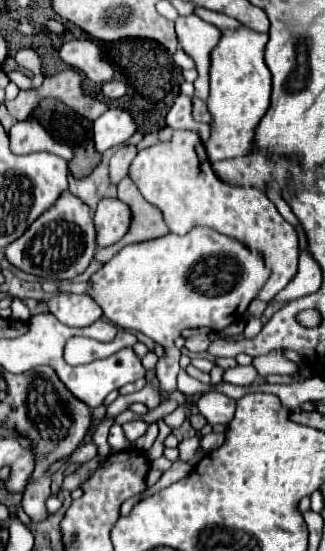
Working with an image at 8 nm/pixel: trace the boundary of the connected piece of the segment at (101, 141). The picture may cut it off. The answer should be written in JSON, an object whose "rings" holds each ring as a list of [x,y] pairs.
{"rings":[[[109,108],[93,122],[93,142],[97,152],[105,152],[117,144],[129,140],[129,136],[137,130],[133,118],[127,110]]]}

